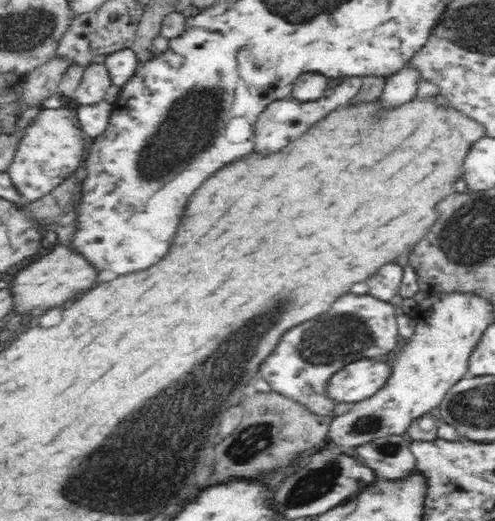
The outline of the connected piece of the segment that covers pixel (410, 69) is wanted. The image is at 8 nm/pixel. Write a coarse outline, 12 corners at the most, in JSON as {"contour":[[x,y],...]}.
{"contour":[[410,61],[386,78],[383,102],[396,106],[416,96],[423,80]]}

